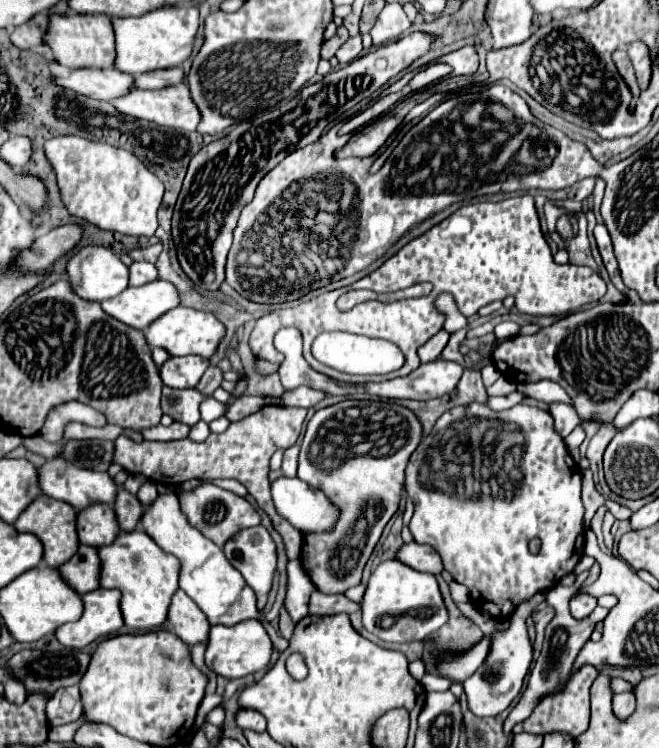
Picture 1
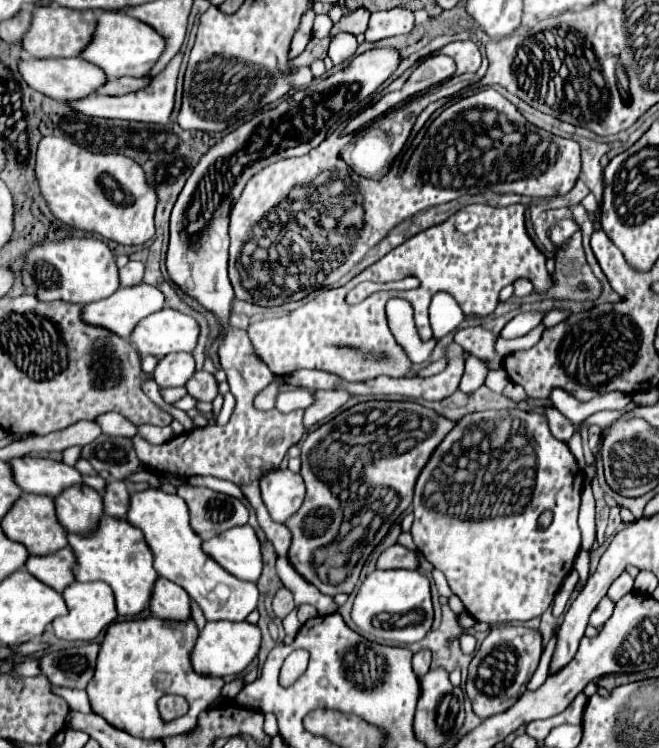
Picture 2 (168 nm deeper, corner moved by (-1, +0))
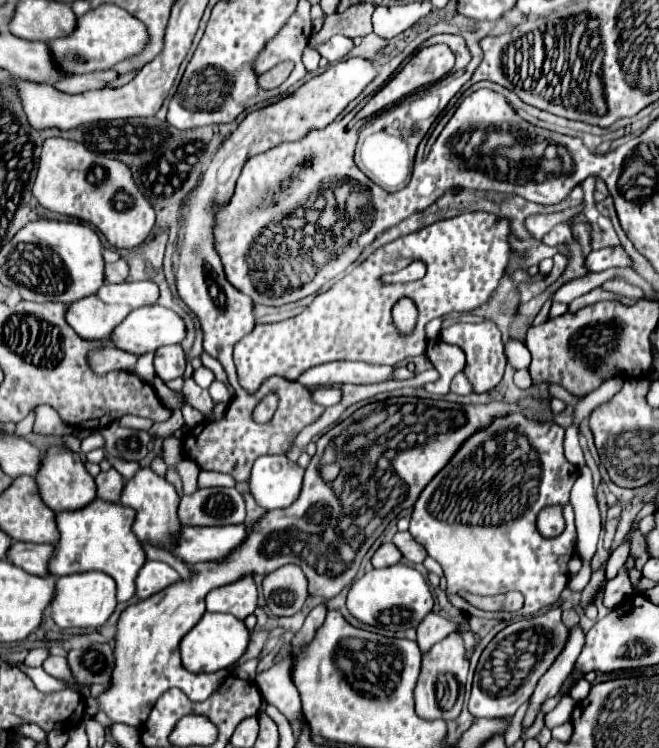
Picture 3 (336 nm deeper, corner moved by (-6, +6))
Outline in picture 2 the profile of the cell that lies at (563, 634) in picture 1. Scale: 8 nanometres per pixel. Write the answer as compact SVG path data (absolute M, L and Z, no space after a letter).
M605 596L605 598L599 602L599 606L595 608L595 612L591 614L591 618L589 618L589 626L593 626L593 628L601 628L601 626L611 618L613 608L615 608L615 604Z

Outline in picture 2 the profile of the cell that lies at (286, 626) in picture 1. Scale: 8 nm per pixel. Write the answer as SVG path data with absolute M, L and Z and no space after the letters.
M281 588L281 590L275 594L275 598L273 598L273 612L275 612L275 616L283 620L293 608L295 608L295 602L293 602L291 592L289 592L287 588Z

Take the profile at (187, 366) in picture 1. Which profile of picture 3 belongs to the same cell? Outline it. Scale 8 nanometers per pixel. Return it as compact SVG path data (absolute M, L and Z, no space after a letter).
M162 346L154 352L154 370L156 376L162 378L164 382L174 380L184 374L184 350L182 346Z

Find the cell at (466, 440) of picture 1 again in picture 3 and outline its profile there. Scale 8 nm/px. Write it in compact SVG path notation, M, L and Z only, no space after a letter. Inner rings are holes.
M522 414L506 416L470 436L416 500L408 532L442 566L448 602L468 616L496 620L530 616L554 604L566 588L568 562L576 546L574 510L568 498L578 478L578 468L564 458L562 440L564 428L554 422L536 422ZM518 436L522 438L518 442L520 454L506 452L506 446ZM552 504L564 506L566 530L558 538L546 540L536 528L536 514ZM460 590L480 596L518 590L524 594L524 606L518 612L484 612L462 600L458 596Z

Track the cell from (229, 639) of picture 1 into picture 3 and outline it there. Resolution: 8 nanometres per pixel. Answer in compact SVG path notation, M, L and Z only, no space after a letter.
M206 612L202 620L180 640L180 656L182 666L188 672L200 674L200 672L216 672L222 668L228 668L230 664L238 662L248 646L250 632L246 630L244 622L234 618L232 614L218 614L218 612Z

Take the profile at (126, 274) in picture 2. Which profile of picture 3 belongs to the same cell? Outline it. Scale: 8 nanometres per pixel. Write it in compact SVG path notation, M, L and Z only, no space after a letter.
M120 258L118 262L112 262L112 264L106 264L106 284L118 284L118 282L124 282L128 276L128 264Z

